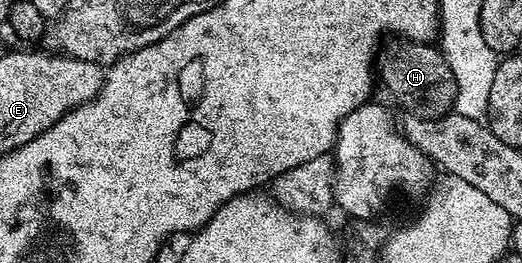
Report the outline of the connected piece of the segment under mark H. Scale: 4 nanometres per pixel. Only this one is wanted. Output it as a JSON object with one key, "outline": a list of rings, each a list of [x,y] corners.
{"outline":[[[395,38],[391,44],[382,49],[377,60],[377,76],[383,79],[391,96],[412,116],[424,116],[426,120],[436,120],[438,116],[448,115],[454,109],[457,98],[457,82],[453,78],[453,70],[449,70],[449,62],[445,62],[442,51],[434,43],[417,44],[402,38]]]}

